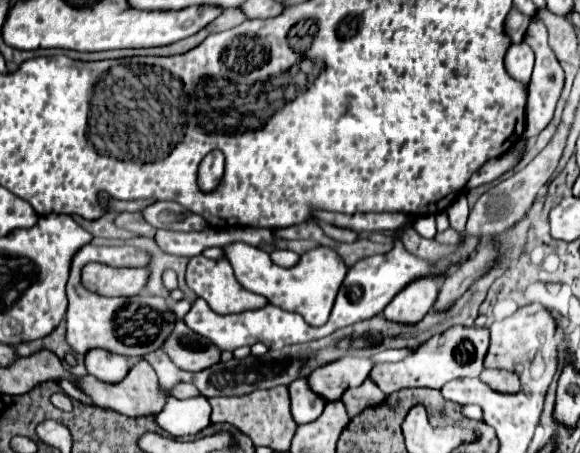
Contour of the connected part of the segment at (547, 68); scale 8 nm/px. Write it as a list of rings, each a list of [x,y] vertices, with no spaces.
[[[532,20],[530,22],[524,41],[528,43],[532,50],[534,50],[534,54],[536,54],[536,66],[534,66],[532,82],[528,86],[528,100],[525,114],[526,129],[523,134],[523,137],[532,141],[549,124],[553,117],[556,102],[560,100],[560,94],[562,94],[562,88],[564,88],[564,68],[558,62],[558,58],[554,56],[554,52],[550,50],[548,31],[540,20]]]

